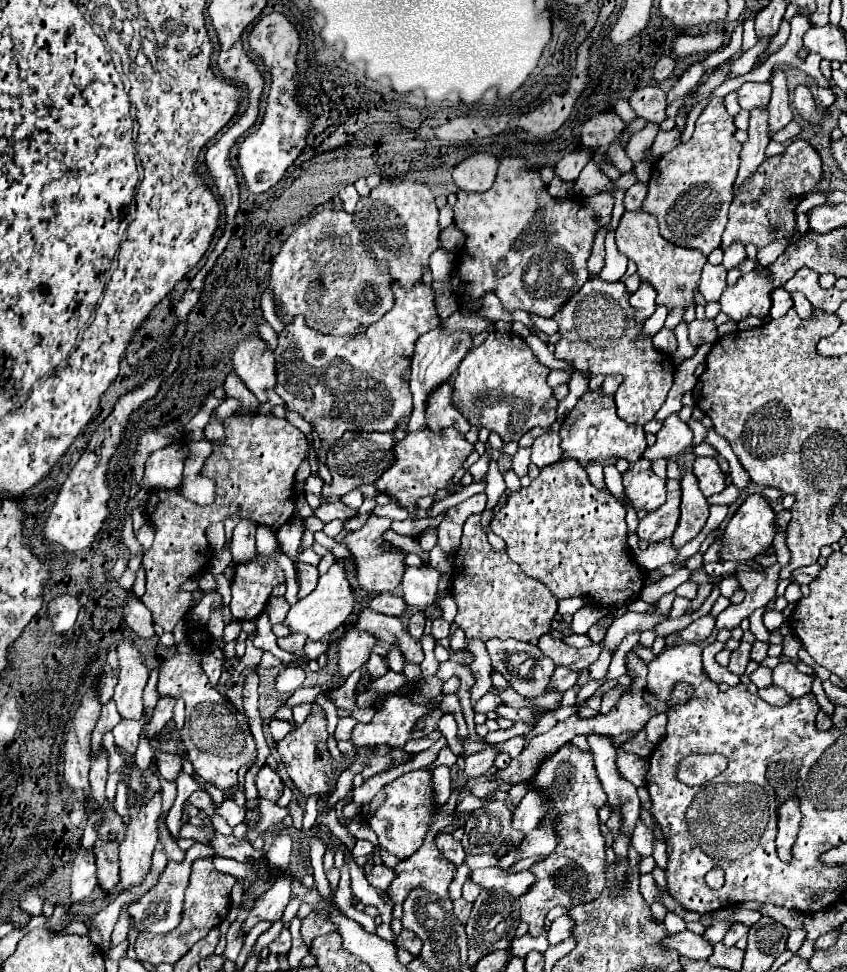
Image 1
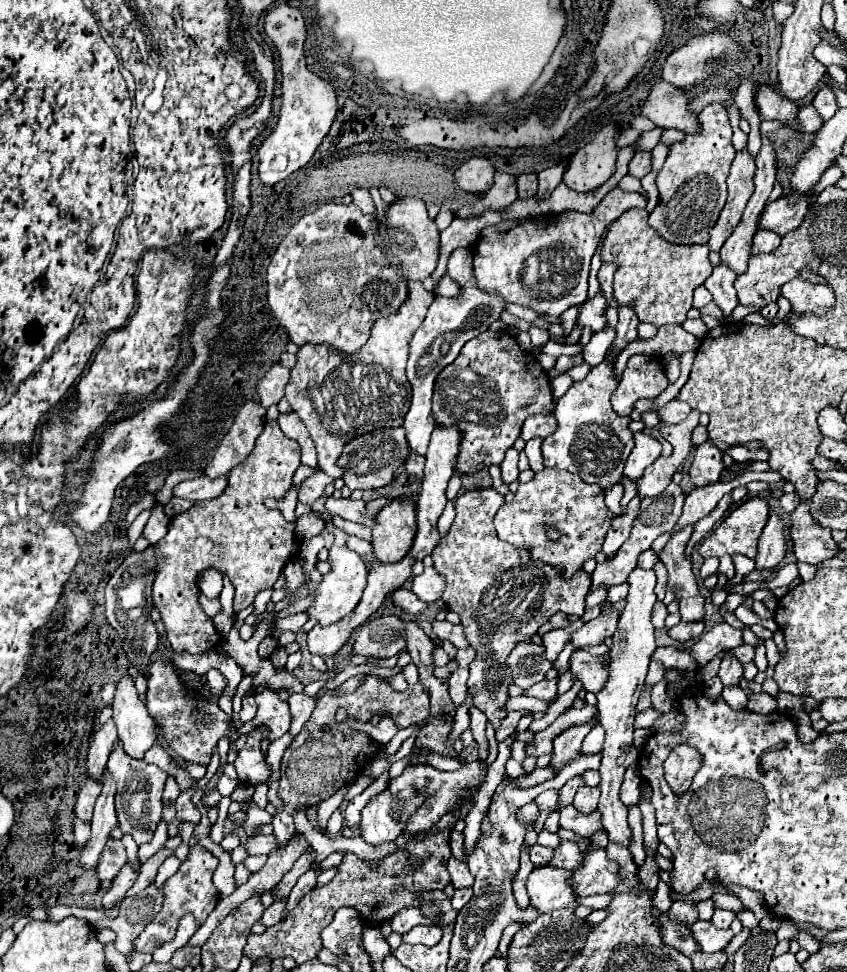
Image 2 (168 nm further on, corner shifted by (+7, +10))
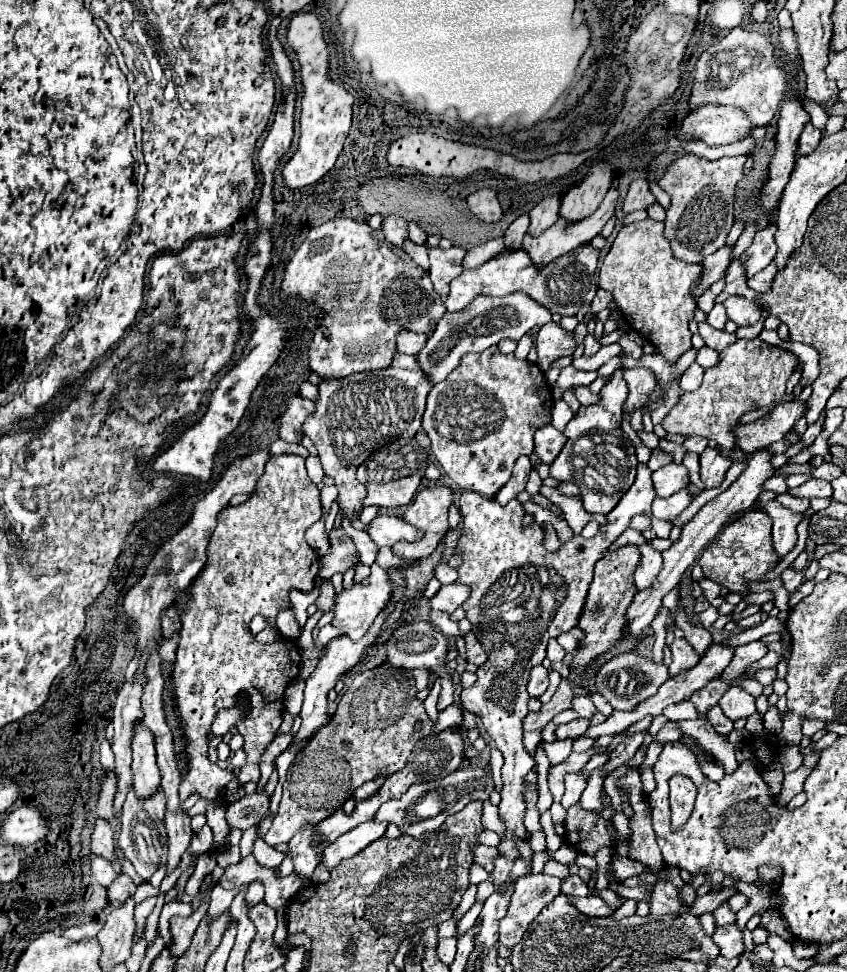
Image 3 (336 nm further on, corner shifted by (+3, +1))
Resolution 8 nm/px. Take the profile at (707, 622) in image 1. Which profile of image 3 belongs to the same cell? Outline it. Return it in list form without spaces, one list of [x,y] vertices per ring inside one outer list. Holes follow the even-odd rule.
[[[674,639],[674,643],[670,647],[672,647],[672,663],[668,667],[670,677],[674,677],[674,675],[678,675],[682,671],[692,669],[698,663],[698,659],[700,659],[692,651],[692,647],[688,647],[688,641],[686,639]]]

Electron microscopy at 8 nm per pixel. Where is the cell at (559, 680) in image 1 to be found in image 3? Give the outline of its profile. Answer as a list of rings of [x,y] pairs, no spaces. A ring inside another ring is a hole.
[[[624,653],[612,661],[608,661],[596,675],[596,683],[594,683],[594,689],[604,695],[610,705],[618,711],[634,711],[642,701],[646,701],[648,697],[656,695],[658,687],[668,681],[670,675],[668,675],[668,667],[662,663],[662,665],[656,665],[654,661],[638,655],[638,653]]]

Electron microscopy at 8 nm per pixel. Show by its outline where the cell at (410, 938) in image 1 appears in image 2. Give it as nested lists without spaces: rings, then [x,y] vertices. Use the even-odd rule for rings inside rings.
[[[418,924],[412,930],[408,930],[406,934],[402,934],[402,942],[408,944],[424,944],[424,946],[436,946],[442,938],[442,930],[436,926],[424,926]]]

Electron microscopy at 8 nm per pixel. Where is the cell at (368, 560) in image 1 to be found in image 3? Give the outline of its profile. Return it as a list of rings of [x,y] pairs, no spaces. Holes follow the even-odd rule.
[[[450,487],[420,489],[414,497],[414,503],[408,505],[404,519],[406,523],[426,531],[426,535],[422,543],[396,543],[392,551],[404,559],[422,559],[432,555],[450,529],[450,505],[454,505],[454,491]]]

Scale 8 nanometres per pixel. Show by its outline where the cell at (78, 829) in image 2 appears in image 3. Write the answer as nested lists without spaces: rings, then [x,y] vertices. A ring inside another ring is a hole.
[[[90,855],[90,869],[94,879],[102,885],[102,887],[110,887],[110,883],[116,879],[118,871],[112,867],[110,861],[106,861],[104,857],[98,855]]]

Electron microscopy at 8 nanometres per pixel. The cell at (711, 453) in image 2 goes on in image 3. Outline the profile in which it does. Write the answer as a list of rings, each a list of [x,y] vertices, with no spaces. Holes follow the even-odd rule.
[[[706,447],[704,453],[700,455],[700,479],[706,487],[716,487],[722,483],[726,471],[730,469],[732,461],[724,455],[720,455],[720,451]]]

